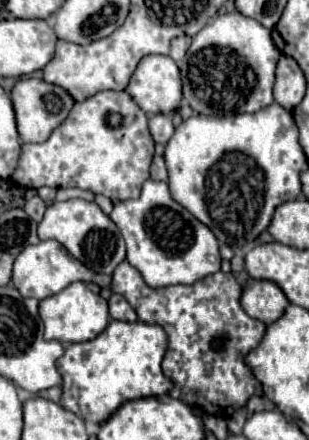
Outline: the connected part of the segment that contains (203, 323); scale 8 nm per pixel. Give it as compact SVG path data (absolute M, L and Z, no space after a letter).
M122 261L112 275L110 289L126 297L142 323L154 323L166 331L168 351L162 371L174 385L170 397L194 405L208 415L228 419L256 393L260 383L244 357L262 343L266 325L242 309L242 285L232 273L218 271L194 285L152 289L144 283L138 269Z

